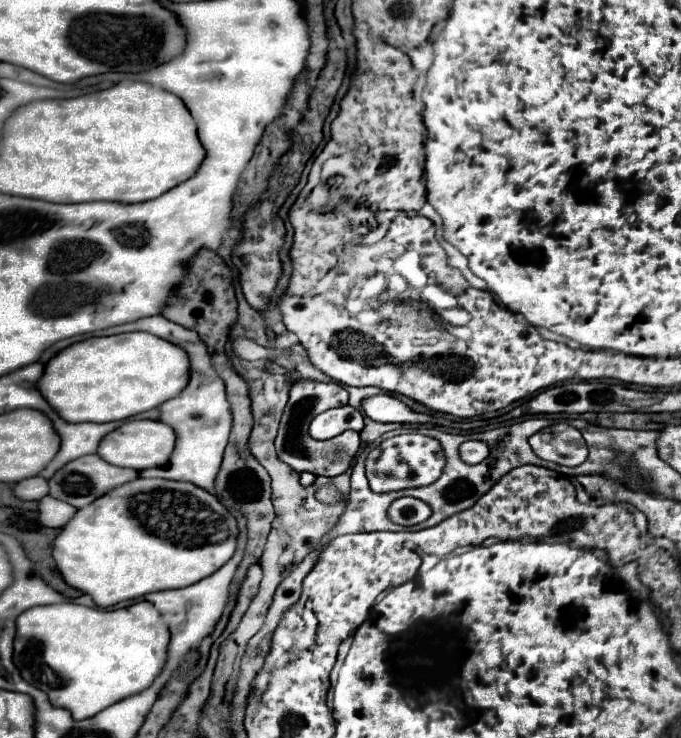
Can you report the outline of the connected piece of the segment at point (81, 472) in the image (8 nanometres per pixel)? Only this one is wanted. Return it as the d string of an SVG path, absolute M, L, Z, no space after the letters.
M89 454L89 456L81 456L81 458L75 458L71 460L69 464L65 464L59 472L55 472L47 484L49 484L49 494L57 500L63 500L75 508L83 508L87 504L91 504L93 500L97 500L99 496L103 496L105 492L117 488L119 484L125 484L125 482L131 482L135 480L139 474L137 470L133 468L119 468L119 466L113 466L113 464L107 464L105 460L101 460L99 456L95 454Z

